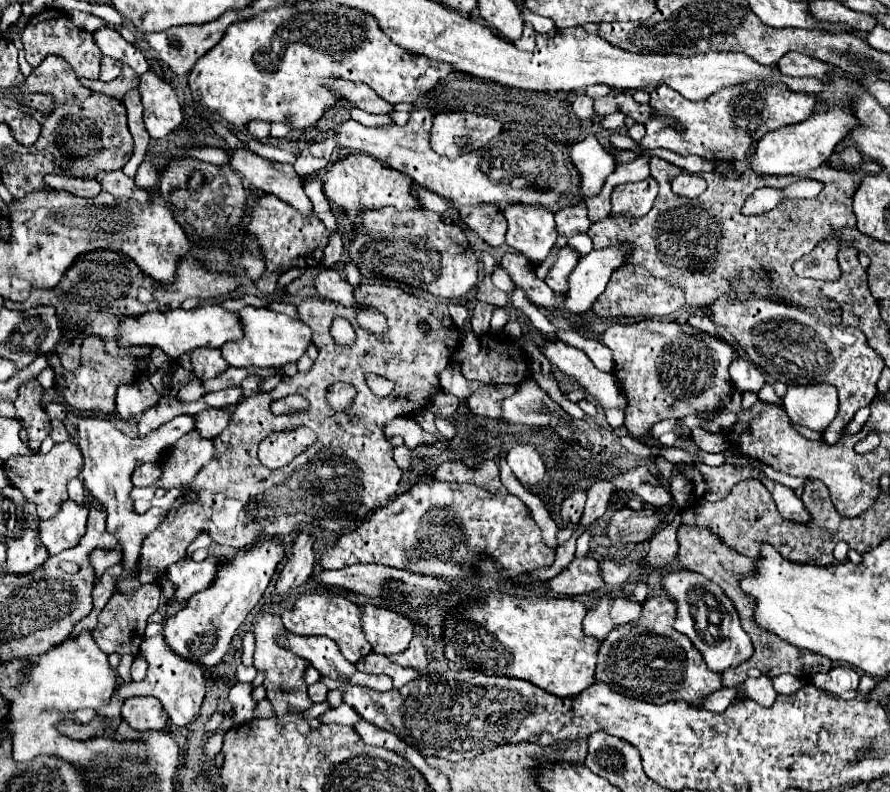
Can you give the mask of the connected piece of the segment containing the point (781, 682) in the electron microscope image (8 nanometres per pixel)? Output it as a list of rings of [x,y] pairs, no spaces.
[[[781,675],[773,681],[773,685],[775,685],[777,693],[795,693],[803,687],[803,679],[799,679],[795,675]]]

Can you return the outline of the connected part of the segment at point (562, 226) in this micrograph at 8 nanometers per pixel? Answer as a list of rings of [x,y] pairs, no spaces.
[[[585,205],[559,209],[555,213],[555,223],[557,223],[557,233],[563,235],[563,237],[573,237],[577,233],[587,233],[587,229],[591,225]]]

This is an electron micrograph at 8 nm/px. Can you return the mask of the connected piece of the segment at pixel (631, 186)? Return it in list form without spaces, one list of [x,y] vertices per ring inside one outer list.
[[[655,179],[617,185],[611,194],[611,215],[645,217],[651,211],[655,197],[657,197]]]

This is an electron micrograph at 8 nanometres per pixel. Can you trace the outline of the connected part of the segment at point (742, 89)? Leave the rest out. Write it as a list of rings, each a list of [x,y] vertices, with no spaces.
[[[743,83],[705,101],[687,101],[671,87],[659,85],[651,91],[651,105],[667,119],[683,123],[685,131],[677,131],[667,121],[651,119],[645,123],[647,135],[641,139],[643,149],[665,147],[679,155],[699,155],[709,161],[743,161],[749,157],[753,143],[757,143],[767,131],[775,131],[785,125],[801,123],[813,113],[815,99],[805,93],[785,91],[781,85],[771,83]]]

